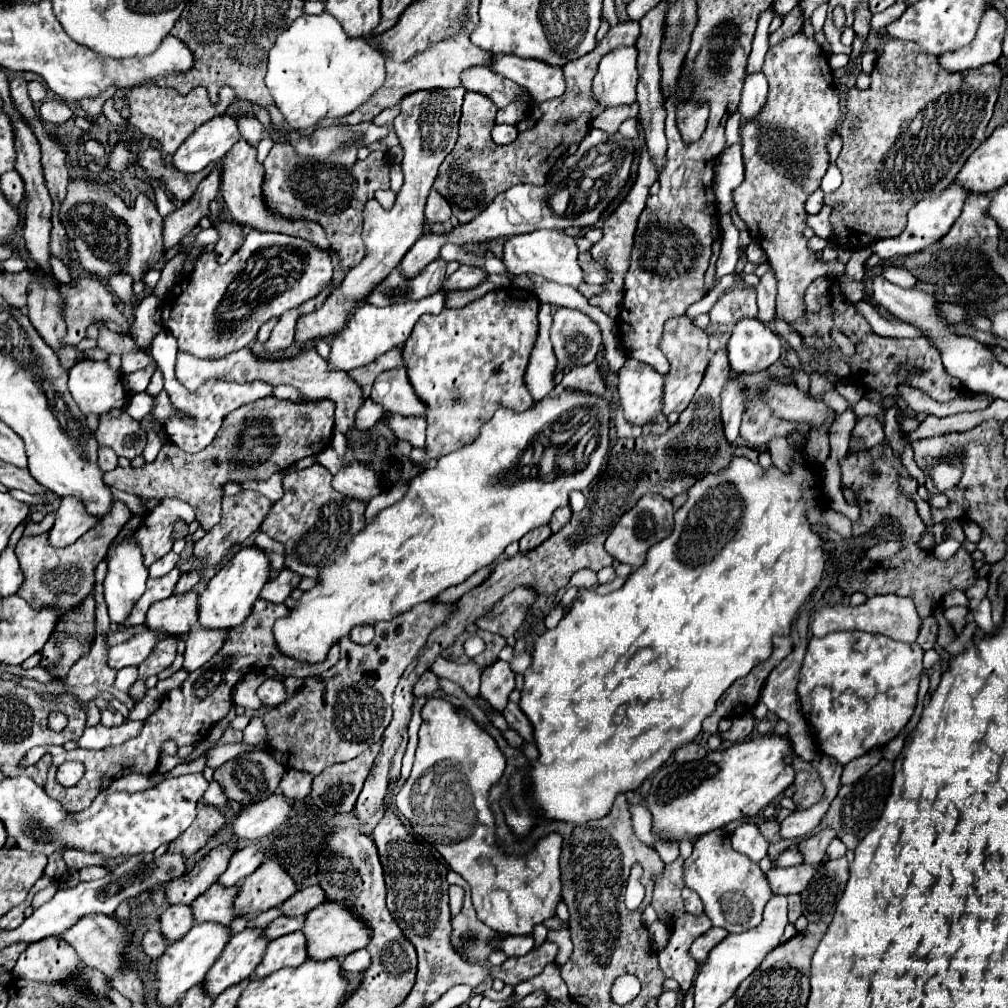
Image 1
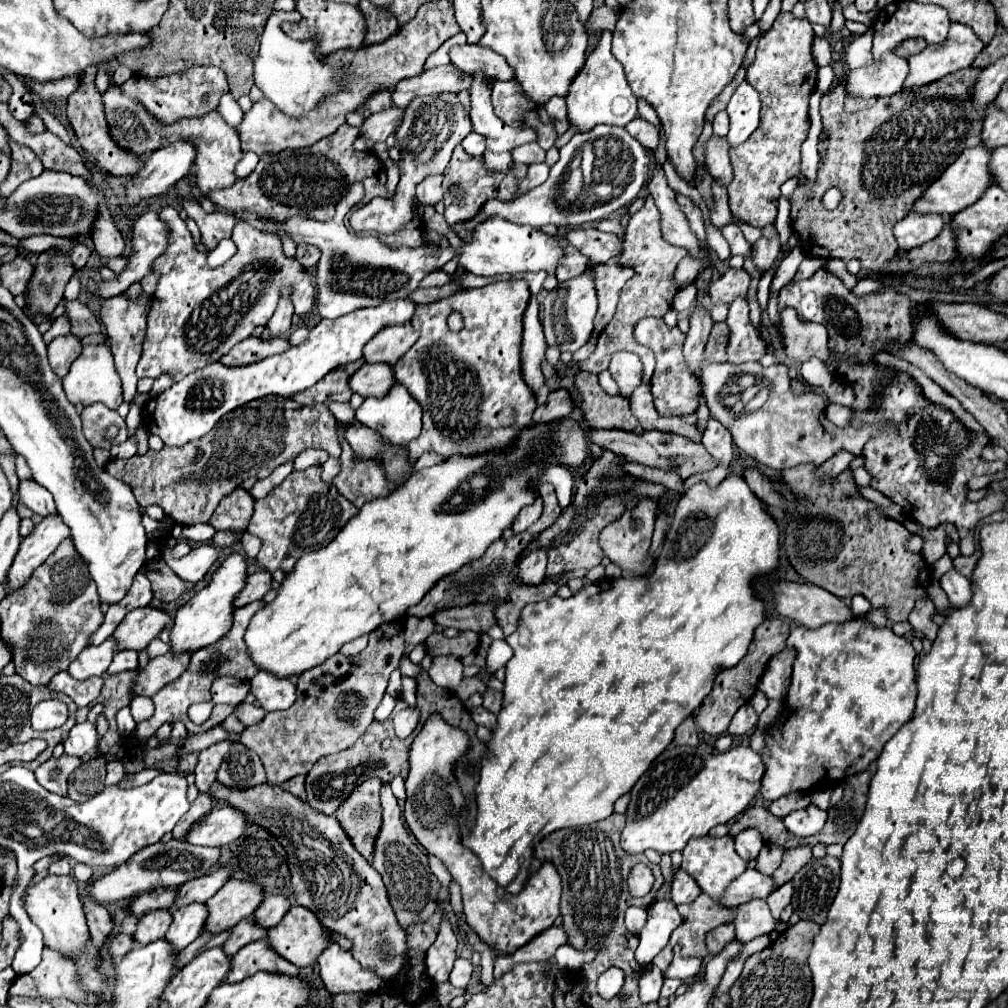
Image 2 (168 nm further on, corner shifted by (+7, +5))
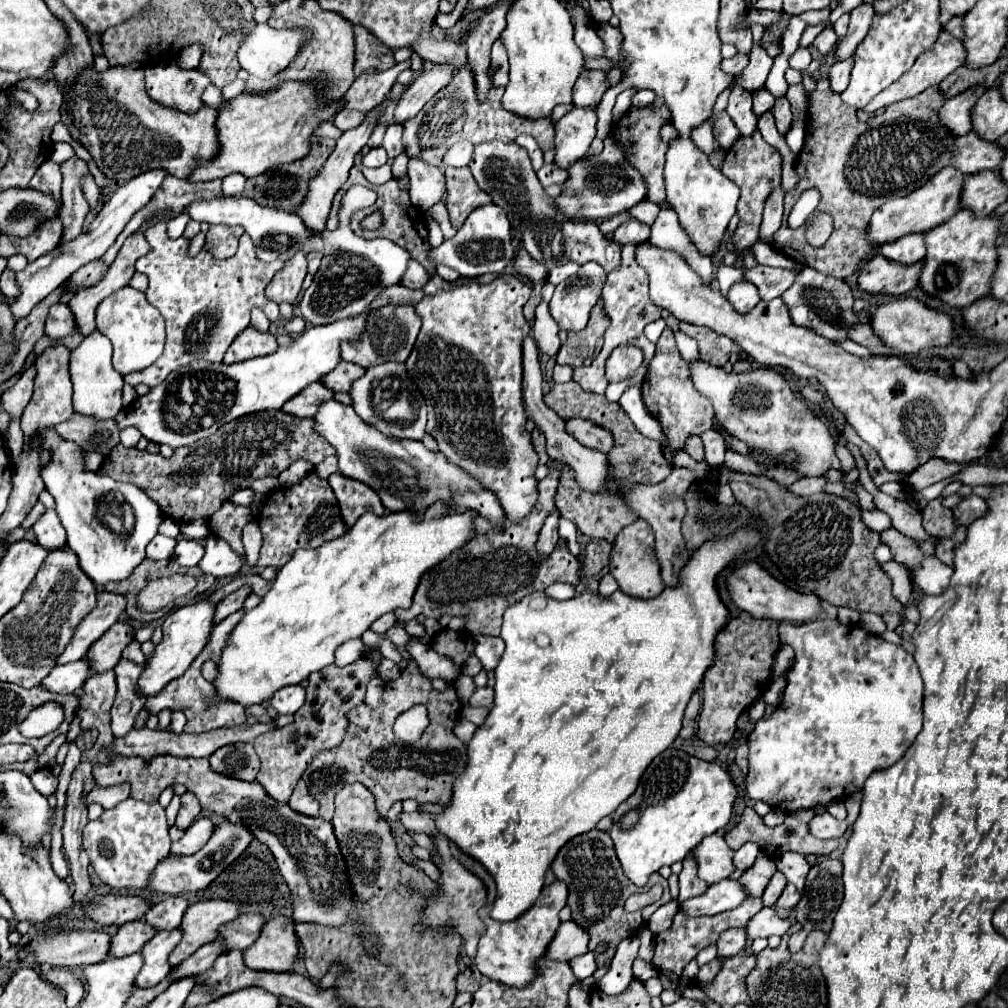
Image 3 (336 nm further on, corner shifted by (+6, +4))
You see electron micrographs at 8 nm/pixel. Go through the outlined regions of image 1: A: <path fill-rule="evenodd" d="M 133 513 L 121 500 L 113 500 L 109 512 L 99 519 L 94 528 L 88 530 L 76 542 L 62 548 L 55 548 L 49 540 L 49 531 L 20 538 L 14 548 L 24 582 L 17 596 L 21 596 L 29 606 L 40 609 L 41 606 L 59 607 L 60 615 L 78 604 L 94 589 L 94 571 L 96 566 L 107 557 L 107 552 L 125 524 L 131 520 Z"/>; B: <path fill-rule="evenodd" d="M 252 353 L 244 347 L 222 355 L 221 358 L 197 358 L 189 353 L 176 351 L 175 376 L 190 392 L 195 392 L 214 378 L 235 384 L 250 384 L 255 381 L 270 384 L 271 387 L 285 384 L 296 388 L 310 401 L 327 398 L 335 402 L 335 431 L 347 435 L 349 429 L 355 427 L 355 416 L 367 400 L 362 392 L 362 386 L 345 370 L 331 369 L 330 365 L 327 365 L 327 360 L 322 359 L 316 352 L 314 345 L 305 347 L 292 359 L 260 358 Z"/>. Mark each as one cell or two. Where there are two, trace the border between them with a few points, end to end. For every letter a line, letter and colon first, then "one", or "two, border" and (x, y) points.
A: one
B: one

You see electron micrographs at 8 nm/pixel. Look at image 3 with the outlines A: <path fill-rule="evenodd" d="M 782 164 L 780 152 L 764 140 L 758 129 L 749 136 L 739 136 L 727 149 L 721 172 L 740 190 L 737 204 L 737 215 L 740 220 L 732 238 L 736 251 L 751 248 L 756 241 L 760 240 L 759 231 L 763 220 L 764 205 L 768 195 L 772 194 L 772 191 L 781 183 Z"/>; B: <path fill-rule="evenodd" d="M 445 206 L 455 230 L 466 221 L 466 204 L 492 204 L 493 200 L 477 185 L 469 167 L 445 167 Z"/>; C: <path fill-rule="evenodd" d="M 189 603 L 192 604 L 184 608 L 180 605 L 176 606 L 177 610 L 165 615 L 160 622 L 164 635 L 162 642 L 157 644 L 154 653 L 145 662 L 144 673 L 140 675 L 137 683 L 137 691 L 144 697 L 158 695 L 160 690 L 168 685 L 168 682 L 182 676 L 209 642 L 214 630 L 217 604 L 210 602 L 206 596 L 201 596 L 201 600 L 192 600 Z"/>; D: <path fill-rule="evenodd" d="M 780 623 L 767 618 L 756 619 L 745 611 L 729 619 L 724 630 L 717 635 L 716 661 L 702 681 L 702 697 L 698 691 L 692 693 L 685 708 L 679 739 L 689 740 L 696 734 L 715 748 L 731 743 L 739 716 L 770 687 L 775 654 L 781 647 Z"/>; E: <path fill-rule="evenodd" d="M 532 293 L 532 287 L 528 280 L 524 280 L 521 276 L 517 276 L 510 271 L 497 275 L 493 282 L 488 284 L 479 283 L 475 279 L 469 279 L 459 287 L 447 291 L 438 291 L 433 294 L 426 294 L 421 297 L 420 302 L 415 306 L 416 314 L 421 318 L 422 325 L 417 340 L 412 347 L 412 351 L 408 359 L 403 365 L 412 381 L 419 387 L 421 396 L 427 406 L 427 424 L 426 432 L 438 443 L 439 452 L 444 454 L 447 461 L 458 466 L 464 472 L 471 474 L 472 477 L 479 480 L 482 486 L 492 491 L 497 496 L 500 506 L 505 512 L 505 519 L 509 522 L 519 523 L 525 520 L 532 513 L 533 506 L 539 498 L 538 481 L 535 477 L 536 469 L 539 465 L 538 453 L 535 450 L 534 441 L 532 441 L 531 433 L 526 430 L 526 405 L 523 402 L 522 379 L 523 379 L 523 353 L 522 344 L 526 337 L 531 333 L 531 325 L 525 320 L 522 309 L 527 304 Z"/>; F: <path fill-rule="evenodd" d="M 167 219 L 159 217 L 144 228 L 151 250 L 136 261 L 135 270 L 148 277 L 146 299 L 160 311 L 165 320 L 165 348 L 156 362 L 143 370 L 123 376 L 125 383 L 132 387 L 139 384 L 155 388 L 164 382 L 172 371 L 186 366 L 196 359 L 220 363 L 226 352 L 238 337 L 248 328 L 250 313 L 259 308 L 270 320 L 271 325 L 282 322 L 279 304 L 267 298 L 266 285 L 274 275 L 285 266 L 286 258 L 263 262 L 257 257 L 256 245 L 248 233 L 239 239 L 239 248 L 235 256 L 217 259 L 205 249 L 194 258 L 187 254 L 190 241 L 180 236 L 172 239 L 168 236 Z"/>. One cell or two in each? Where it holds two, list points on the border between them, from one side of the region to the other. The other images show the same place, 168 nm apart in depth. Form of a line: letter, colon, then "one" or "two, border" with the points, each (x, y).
A: one
B: one
C: one
D: two, border (701, 697), (700, 710), (696, 718), (696, 733)
E: one
F: one

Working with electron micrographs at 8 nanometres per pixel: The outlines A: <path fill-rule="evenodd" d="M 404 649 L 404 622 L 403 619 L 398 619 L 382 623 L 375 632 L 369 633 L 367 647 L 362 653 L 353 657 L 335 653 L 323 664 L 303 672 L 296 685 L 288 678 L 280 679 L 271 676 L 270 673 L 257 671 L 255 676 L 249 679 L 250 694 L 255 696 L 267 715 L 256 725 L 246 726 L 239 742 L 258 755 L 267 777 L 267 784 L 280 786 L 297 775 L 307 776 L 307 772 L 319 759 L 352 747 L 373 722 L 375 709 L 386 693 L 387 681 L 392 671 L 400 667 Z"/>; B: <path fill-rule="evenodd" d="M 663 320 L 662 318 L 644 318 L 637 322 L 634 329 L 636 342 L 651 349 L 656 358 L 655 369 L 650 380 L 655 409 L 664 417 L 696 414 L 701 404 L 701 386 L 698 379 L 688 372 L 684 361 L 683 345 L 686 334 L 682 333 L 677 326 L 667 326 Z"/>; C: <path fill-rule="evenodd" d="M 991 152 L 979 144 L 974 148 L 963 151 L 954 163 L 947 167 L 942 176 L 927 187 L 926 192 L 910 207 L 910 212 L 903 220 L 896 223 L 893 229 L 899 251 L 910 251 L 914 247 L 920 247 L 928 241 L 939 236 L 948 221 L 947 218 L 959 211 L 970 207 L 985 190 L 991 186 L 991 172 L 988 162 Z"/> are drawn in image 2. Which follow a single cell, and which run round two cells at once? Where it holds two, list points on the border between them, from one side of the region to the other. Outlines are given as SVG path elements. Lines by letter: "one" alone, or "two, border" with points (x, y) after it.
A: two, border (296, 685), (296, 699), (293, 704), (283, 710), (267, 712)
B: one
C: two, border (910, 212), (936, 213), (947, 217)

